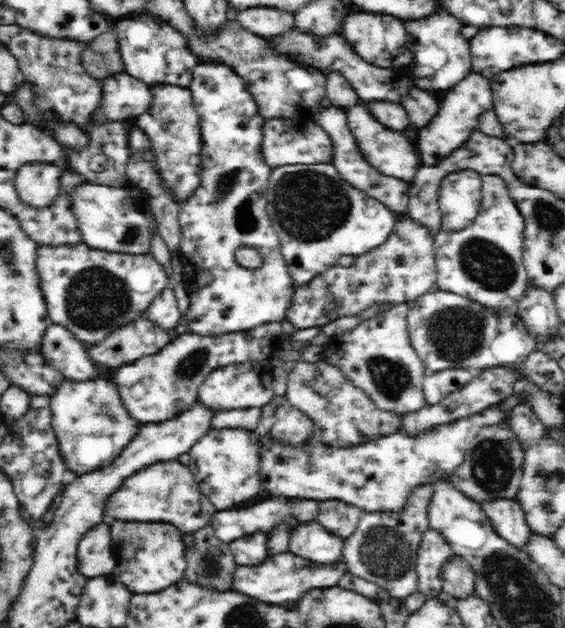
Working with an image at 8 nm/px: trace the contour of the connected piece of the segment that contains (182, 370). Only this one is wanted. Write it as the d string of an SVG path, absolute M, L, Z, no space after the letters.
M268 323L252 330L234 331L223 335L197 335L186 332L175 336L155 354L145 354L131 363L126 363L125 366L117 366L115 378L111 380L117 385L122 406L125 406L125 411L129 411L129 417L142 423L165 422L167 418L181 414L181 410L191 407L198 400L198 388L211 370L215 370L217 366L229 366L233 362L245 362L247 358L256 358L256 362L266 362L284 341L285 335L281 323Z

